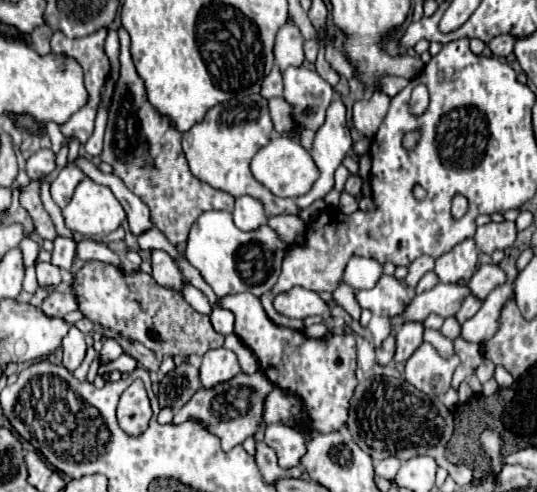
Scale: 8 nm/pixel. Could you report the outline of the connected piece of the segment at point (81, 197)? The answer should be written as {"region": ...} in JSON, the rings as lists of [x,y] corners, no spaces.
{"region":[[[84,178],[62,210],[66,226],[86,238],[106,236],[114,232],[124,220],[126,212],[108,186]]]}

